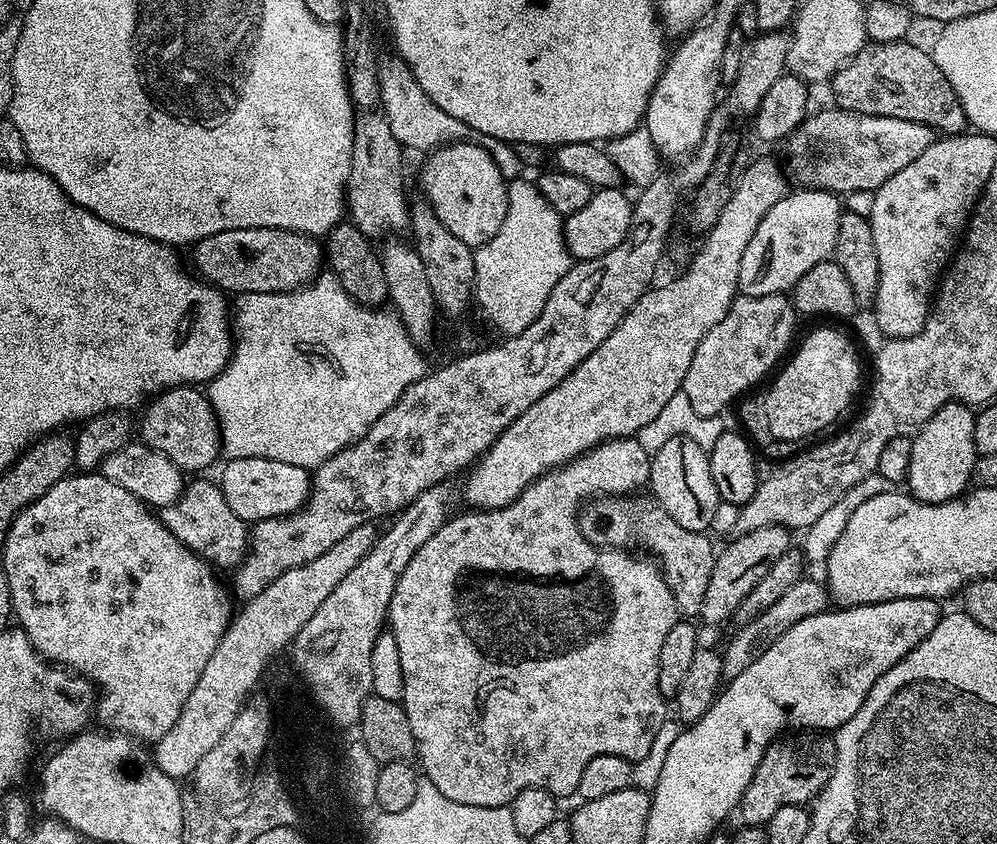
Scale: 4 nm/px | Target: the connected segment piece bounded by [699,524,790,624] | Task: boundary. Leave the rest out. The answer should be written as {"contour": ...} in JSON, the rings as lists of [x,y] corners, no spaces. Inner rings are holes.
{"contour":[[[762,526],[762,530],[750,530],[746,534],[729,539],[723,549],[719,549],[714,570],[710,574],[710,586],[706,586],[706,598],[702,598],[702,610],[699,614],[701,621],[708,624],[720,624],[723,620],[732,620],[738,606],[742,606],[742,598],[762,582],[766,570],[782,558],[790,550],[788,544],[789,529],[774,526]]]}

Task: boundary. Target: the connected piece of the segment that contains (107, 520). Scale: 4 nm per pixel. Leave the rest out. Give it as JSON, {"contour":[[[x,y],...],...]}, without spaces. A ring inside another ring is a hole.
{"contour":[[[69,474],[54,482],[54,486],[50,486],[50,490],[42,494],[42,498],[30,502],[30,506],[26,506],[14,518],[6,534],[6,542],[2,545],[2,552],[2,570],[6,574],[6,582],[10,582],[15,623],[24,629],[36,651],[45,660],[92,681],[99,692],[94,709],[95,719],[100,719],[99,727],[131,736],[137,742],[160,740],[162,734],[166,734],[166,730],[170,730],[170,726],[178,722],[178,714],[186,698],[190,698],[190,690],[194,690],[194,686],[202,678],[206,664],[210,662],[224,632],[234,619],[233,597],[230,592],[228,597],[227,590],[212,577],[213,565],[189,550],[182,542],[178,542],[178,538],[174,538],[170,530],[166,530],[159,515],[149,505],[134,498],[130,490],[122,490],[122,486],[110,482],[110,478],[103,474]]]}

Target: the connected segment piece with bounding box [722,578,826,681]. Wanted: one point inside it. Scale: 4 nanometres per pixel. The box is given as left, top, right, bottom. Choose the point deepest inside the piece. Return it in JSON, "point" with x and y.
{"point":[806,598]}

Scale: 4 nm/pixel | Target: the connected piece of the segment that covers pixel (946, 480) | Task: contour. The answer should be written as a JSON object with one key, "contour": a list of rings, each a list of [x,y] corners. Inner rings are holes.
{"contour":[[[952,400],[937,410],[912,437],[910,466],[906,477],[908,495],[927,504],[941,504],[965,495],[978,455],[974,446],[975,429],[976,412],[969,405]]]}

